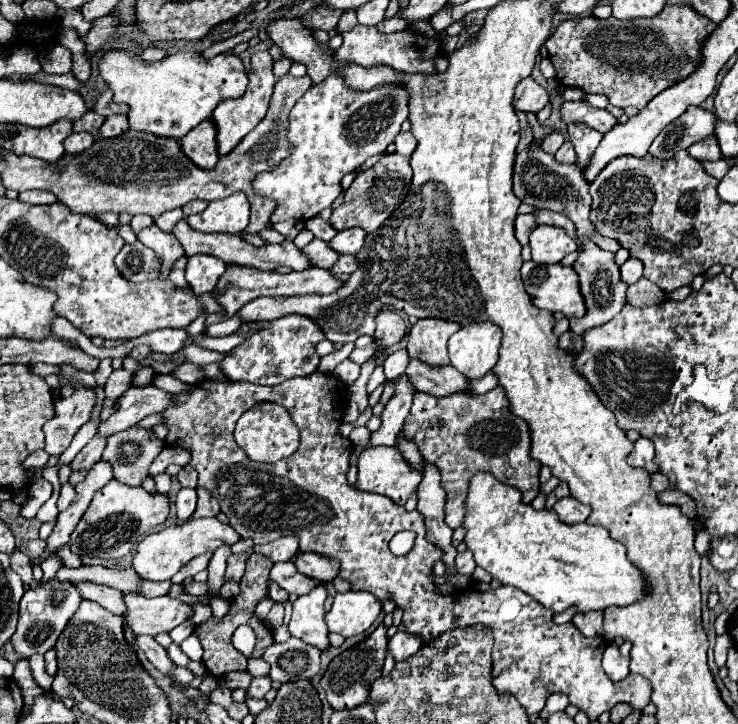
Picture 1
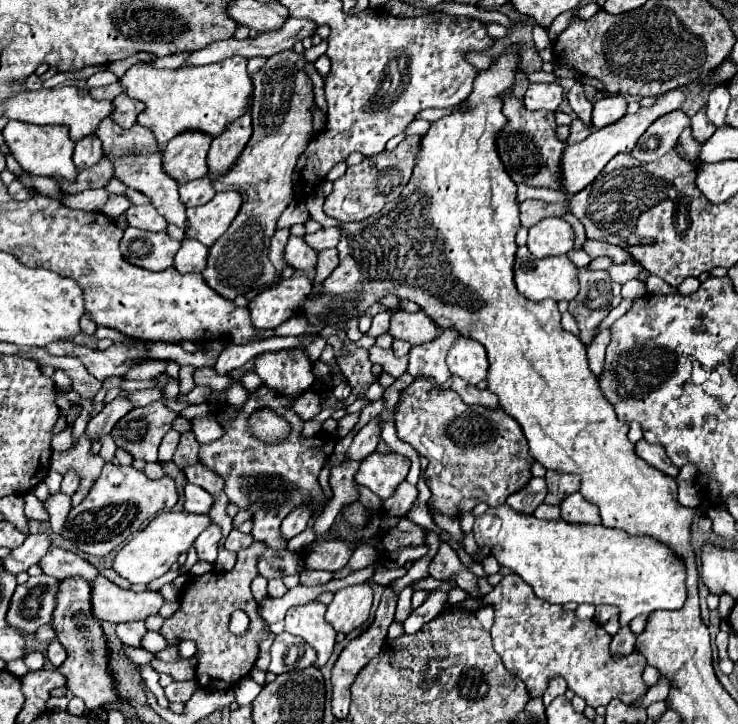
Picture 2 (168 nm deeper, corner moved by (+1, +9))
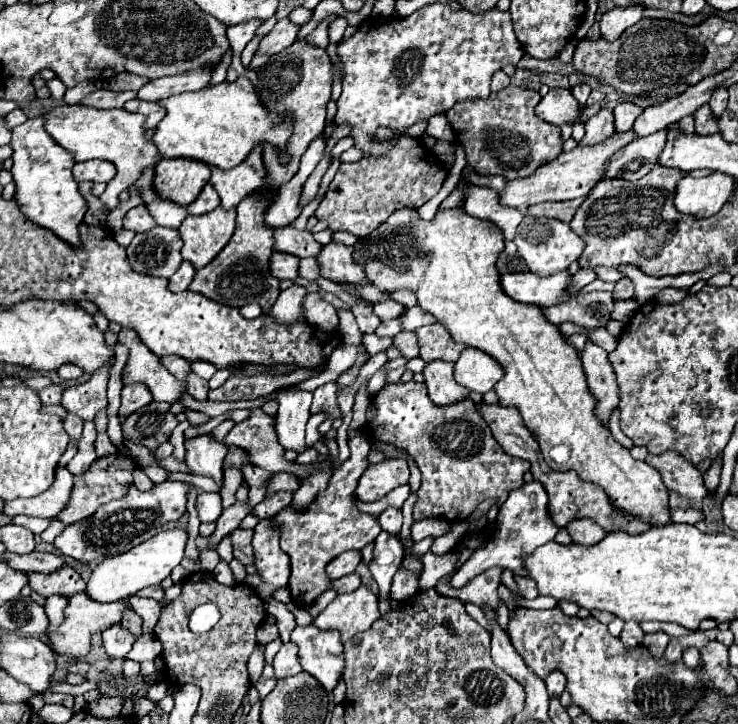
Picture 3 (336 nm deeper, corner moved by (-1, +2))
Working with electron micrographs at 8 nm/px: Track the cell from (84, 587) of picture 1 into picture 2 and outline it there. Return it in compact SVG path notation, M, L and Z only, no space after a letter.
M58 547L48 549L48 553L40 559L40 567L46 575L52 575L56 579L84 577L88 583L94 583L94 579L98 577L98 569L92 567L92 563L84 561L72 551L64 551Z

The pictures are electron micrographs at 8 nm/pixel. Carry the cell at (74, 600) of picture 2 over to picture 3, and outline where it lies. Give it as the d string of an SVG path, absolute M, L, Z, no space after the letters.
M68 564L60 566L58 570L50 572L50 574L40 574L40 572L28 572L28 584L34 592L38 592L40 596L48 598L52 594L64 594L64 596L72 596L76 592L82 592L86 588L86 582L78 576L78 572L74 568L70 568Z

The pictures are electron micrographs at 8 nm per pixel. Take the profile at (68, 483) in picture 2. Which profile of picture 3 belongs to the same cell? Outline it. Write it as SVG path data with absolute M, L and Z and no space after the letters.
M84 422L84 432L82 432L82 438L78 442L78 452L76 456L68 462L68 470L74 474L74 476L80 476L84 474L90 464L98 458L96 452L94 452L94 442L96 442L96 428L94 428L94 422Z

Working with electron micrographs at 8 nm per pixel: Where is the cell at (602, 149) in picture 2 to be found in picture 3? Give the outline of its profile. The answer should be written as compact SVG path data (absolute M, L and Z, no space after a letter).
M630 130L624 134L614 134L594 146L578 144L570 152L560 152L554 160L542 164L532 176L508 180L504 190L500 192L500 204L510 206L510 208L522 208L524 204L534 206L540 202L574 200L578 196L586 196L596 186L598 174L602 174L602 166L606 166L606 158L610 158L610 154L614 154L614 150L620 150L622 146L626 146L626 142L632 142L632 140L634 140L634 132Z

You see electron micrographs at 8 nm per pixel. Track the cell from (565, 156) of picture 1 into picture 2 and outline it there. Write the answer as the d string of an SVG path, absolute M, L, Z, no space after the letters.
M574 119L574 121L570 123L570 137L566 139L566 145L574 145L574 143L584 141L584 139L588 137L588 133L590 133L590 129L584 127L584 123L580 123L578 119Z

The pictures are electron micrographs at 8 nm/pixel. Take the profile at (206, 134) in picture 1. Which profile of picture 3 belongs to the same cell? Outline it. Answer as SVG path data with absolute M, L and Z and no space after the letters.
M158 162L154 168L154 190L160 198L188 206L198 198L206 182L210 180L210 168L198 166L198 162Z

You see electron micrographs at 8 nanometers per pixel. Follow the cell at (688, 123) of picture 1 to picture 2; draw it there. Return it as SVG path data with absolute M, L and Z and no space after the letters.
M676 109L660 119L656 119L648 127L648 131L640 137L640 143L632 151L632 157L640 159L644 163L664 157L668 151L674 149L680 133L688 125L690 125L690 117L682 109Z

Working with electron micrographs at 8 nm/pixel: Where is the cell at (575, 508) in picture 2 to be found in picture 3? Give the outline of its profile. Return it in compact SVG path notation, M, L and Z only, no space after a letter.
M588 518L570 522L570 526L566 526L566 528L568 528L568 534L572 536L574 544L582 544L582 546L594 546L606 536L606 532L596 522L590 522Z

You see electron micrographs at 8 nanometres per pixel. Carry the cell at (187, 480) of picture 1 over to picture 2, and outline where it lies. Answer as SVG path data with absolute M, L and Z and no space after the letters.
M188 431L188 433L184 433L180 437L180 445L178 445L178 449L174 453L174 459L172 459L178 465L178 469L184 471L186 467L198 463L198 447L200 445L198 445L198 441L196 441L192 431Z

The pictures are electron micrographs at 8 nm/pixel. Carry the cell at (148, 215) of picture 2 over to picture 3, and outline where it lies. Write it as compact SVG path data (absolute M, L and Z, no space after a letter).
M144 204L128 210L128 214L124 216L124 228L126 228L126 230L146 232L146 230L152 230L154 224L156 224L156 222L154 222L154 218L148 214L148 210L146 210Z

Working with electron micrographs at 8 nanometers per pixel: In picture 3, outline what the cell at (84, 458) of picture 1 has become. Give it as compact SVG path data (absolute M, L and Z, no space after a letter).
M130 384L122 388L122 406L118 410L118 414L128 416L130 412L146 406L152 402L152 394L150 390L146 390L144 384Z

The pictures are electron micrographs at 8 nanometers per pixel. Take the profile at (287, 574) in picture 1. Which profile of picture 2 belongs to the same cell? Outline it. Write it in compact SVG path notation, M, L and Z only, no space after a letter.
M304 569L300 573L300 583L302 585L322 585L322 583L328 583L330 579L334 579L334 575L328 573L328 571L310 571L310 569Z

